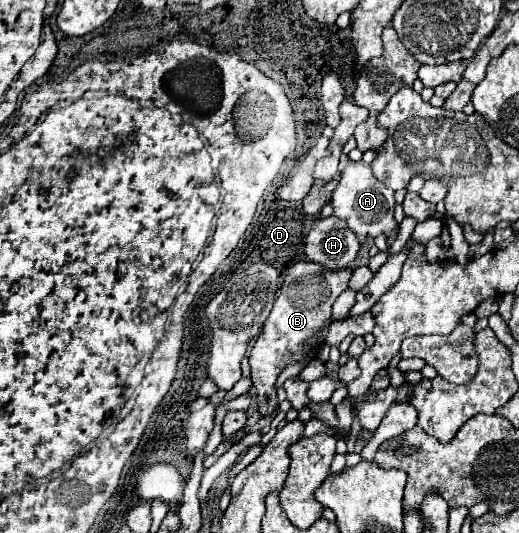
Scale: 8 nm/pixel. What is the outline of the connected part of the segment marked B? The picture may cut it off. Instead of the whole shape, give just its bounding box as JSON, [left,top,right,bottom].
[251,261,352,417]

